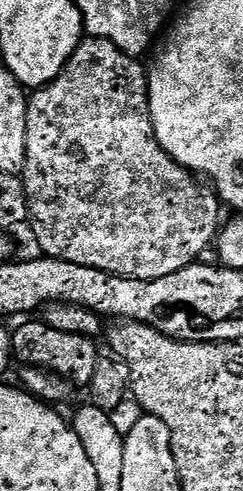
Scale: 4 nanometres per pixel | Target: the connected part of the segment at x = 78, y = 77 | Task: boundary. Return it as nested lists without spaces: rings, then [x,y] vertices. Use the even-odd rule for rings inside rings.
[[[85,37],[70,60],[62,68],[62,72],[47,86],[39,87],[28,99],[26,112],[26,160],[22,171],[24,191],[28,197],[28,217],[32,234],[40,245],[39,253],[50,258],[61,258],[70,264],[82,264],[86,268],[98,268],[102,272],[117,274],[120,278],[133,278],[149,282],[162,276],[174,276],[182,268],[193,265],[204,249],[211,247],[218,237],[222,226],[222,203],[215,191],[209,188],[191,170],[178,164],[165,152],[162,144],[158,144],[154,124],[148,107],[148,72],[131,54],[122,52],[110,40]]]

